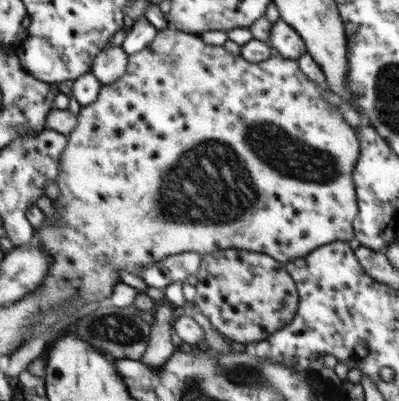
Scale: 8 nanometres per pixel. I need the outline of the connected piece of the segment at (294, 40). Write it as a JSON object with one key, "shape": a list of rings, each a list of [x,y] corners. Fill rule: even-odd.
{"shape":[[[280,18],[270,31],[269,46],[283,58],[299,60],[306,52],[303,39]]]}

